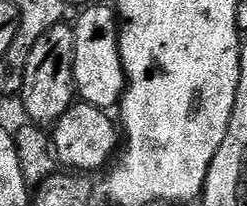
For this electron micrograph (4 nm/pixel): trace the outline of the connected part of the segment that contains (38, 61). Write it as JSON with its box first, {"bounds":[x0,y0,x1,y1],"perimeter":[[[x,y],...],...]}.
{"bounds":[19,22,75,125],"perimeter":[[[68,22],[56,23],[31,49],[31,57],[27,60],[23,89],[19,102],[25,106],[28,117],[34,124],[52,125],[57,122],[67,109],[75,102],[73,86],[73,70],[75,69],[75,37],[73,28]]]}

